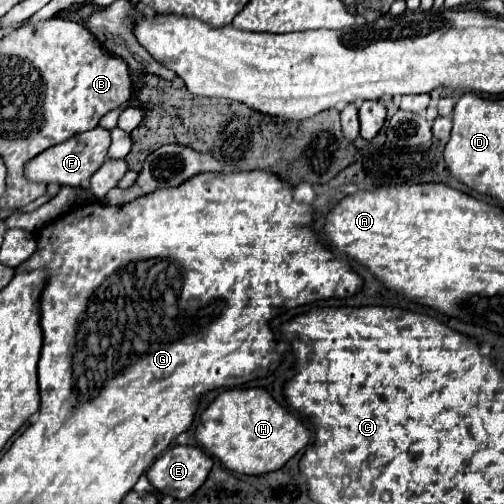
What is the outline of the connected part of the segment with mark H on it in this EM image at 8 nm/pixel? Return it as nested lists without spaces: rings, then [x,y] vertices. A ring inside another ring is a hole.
[[[236,387],[218,393],[218,397],[200,413],[194,435],[208,455],[218,457],[228,471],[242,475],[276,471],[310,441],[310,431],[302,419],[276,403],[262,387]]]

